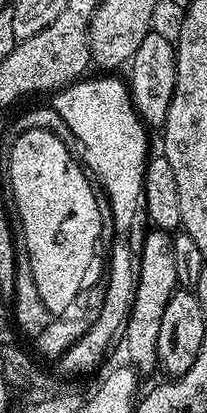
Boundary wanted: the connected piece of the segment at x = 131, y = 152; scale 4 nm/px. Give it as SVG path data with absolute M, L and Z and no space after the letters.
M104 76L108 78L88 78L77 80L70 86L64 86L51 95L50 106L54 112L66 122L70 131L82 140L86 148L83 161L90 171L91 177L100 184L109 197L110 212L116 210L113 216L113 234L110 246L116 250L116 270L107 267L106 278L108 287L104 290L104 303L100 306L100 315L89 324L84 330L84 335L77 342L72 342L60 354L60 359L56 362L56 374L60 378L80 378L83 374L88 374L91 370L96 370L100 366L100 361L104 358L104 353L108 350L108 345L112 341L117 341L118 335L123 331L124 323L128 321L128 314L132 310L132 301L136 291L136 281L132 278L132 262L128 262L128 222L132 222L132 210L136 210L136 194L144 189L144 167L150 157L148 151L148 138L146 127L136 113L136 107L132 104L132 96L123 77Z

